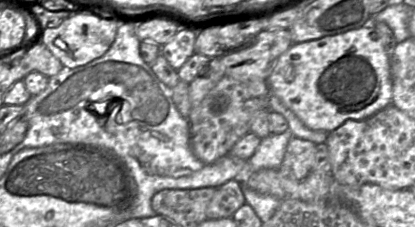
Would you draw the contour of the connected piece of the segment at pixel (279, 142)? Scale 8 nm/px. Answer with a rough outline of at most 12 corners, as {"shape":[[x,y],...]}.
{"shape":[[292,133],[261,139],[251,171],[279,169]]}

